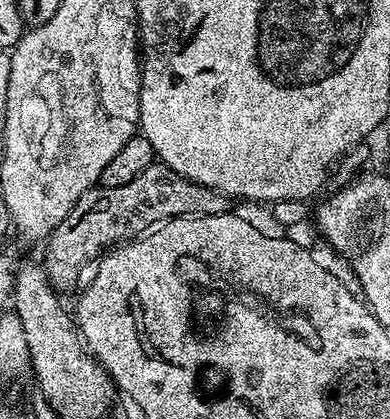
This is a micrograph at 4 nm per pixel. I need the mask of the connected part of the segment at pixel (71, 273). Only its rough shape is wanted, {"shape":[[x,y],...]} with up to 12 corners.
{"shape":[[160,162],[89,188],[47,237],[57,290],[81,264],[175,216],[218,216],[230,197]]}

